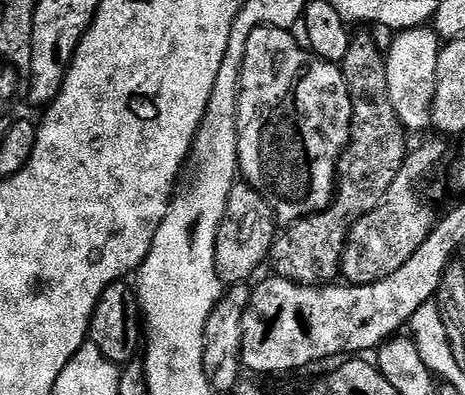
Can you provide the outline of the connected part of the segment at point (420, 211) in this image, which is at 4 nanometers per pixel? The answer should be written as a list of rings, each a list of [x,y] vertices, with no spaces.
[[[434,137],[419,148],[408,150],[407,159],[401,165],[401,173],[393,177],[393,185],[385,193],[377,209],[373,209],[351,230],[347,239],[341,275],[348,284],[369,285],[397,273],[427,238],[437,222],[437,214],[431,208],[431,199],[423,186],[435,171],[435,166],[447,155],[447,147],[442,138]]]

